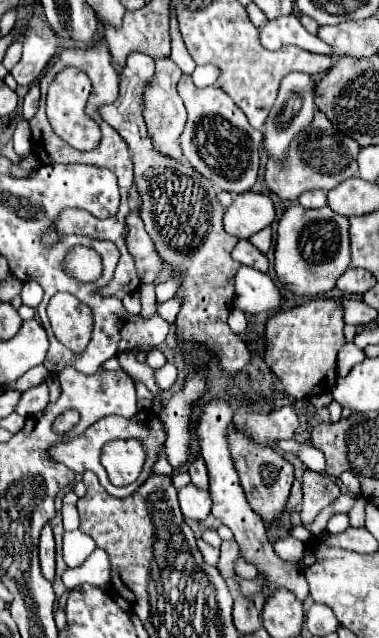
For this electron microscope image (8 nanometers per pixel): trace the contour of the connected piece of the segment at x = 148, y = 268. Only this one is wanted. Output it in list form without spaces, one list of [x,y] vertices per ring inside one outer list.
[[[138,208],[132,210],[132,214],[126,220],[128,224],[128,250],[136,260],[136,270],[140,276],[140,282],[154,282],[158,272],[162,270],[162,260],[154,250],[152,238],[148,236],[148,232],[144,230],[142,220],[138,218]]]

